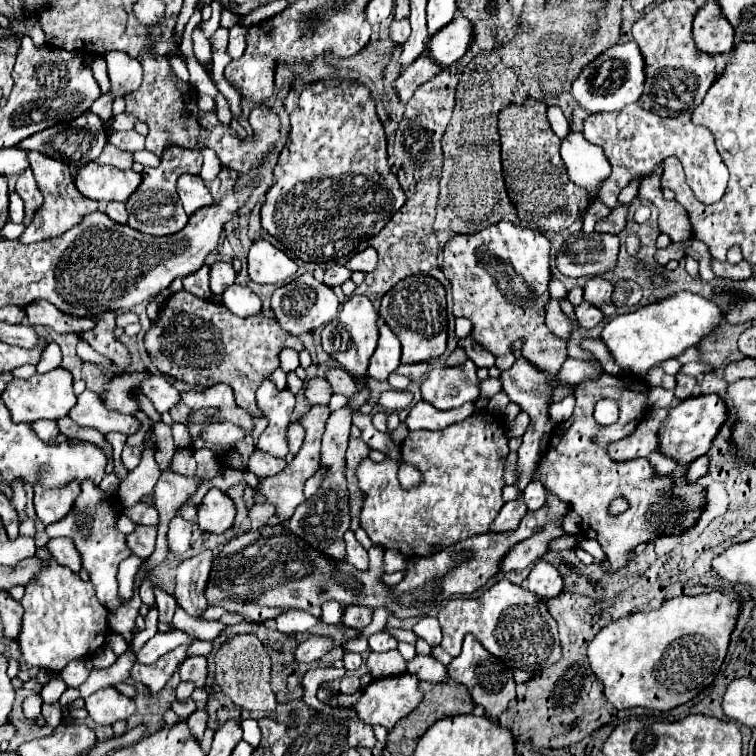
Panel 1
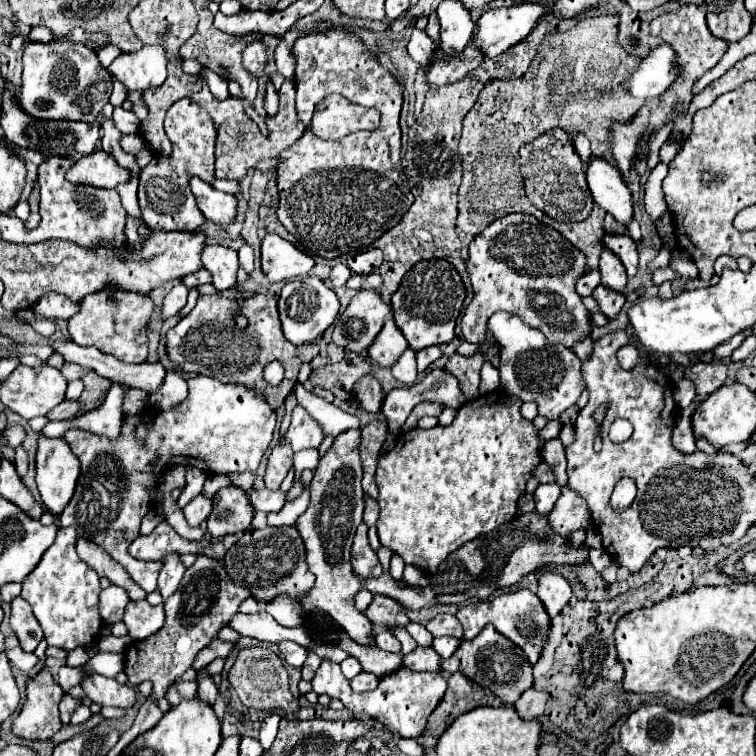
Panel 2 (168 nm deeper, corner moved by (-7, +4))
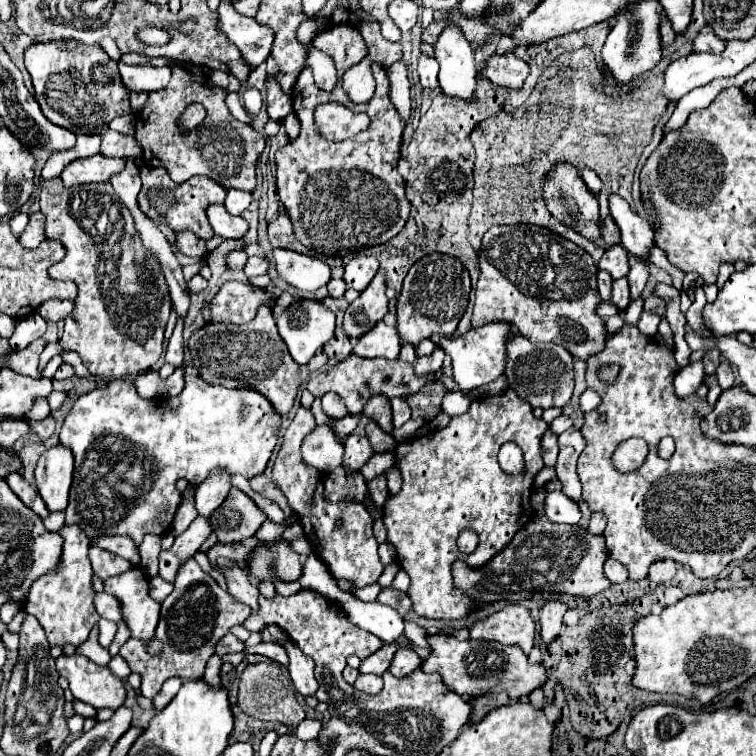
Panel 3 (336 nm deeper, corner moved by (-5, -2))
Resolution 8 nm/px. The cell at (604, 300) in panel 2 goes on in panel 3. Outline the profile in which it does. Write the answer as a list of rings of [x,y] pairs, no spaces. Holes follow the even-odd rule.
[[[619,278],[613,282],[613,304],[617,304],[621,310],[625,310],[629,306],[629,284],[625,278]]]

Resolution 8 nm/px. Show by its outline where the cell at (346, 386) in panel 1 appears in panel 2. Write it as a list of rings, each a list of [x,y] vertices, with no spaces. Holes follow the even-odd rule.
[[[373,376],[361,378],[357,382],[357,386],[353,386],[353,394],[361,402],[363,410],[367,410],[367,412],[379,412],[381,410],[381,402],[383,402],[385,394],[381,390],[381,384]]]

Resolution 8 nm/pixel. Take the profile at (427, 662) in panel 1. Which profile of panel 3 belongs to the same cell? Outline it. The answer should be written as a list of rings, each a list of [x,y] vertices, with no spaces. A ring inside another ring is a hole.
[[[399,648],[393,656],[393,662],[389,666],[389,672],[393,676],[409,676],[413,670],[417,670],[421,664],[421,658],[407,648]]]

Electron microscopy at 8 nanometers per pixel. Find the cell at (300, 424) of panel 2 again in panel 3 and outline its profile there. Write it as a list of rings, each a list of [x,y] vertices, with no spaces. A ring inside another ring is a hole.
[[[317,426],[305,438],[301,454],[307,464],[313,464],[317,470],[321,468],[325,474],[343,462],[343,446],[335,440],[329,426]]]

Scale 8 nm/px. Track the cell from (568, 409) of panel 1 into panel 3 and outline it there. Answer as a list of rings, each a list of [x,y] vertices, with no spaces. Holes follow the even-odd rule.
[[[585,390],[583,394],[581,394],[581,410],[584,413],[590,412],[596,409],[601,402],[601,398],[597,392],[593,392],[593,390]]]

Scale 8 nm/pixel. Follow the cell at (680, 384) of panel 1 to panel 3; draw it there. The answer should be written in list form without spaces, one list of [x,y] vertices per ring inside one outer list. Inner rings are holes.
[[[727,360],[721,362],[721,366],[717,368],[717,378],[719,378],[719,384],[723,390],[729,390],[735,386],[735,374],[733,374],[733,368]]]

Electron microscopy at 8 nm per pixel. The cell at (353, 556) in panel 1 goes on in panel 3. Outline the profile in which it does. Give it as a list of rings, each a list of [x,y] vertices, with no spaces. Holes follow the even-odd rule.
[[[299,406],[297,416],[293,424],[287,428],[281,452],[275,460],[273,466],[273,480],[279,484],[279,488],[285,492],[289,506],[295,510],[299,516],[299,522],[305,530],[305,536],[311,540],[315,554],[327,564],[329,572],[335,578],[345,578],[355,584],[355,588],[369,586],[379,580],[383,572],[383,564],[377,554],[377,540],[373,534],[373,518],[367,512],[363,504],[351,502],[351,504],[329,504],[325,502],[325,492],[323,492],[323,474],[305,464],[301,456],[301,444],[303,438],[315,430],[315,418],[311,410],[305,410]],[[341,518],[341,526],[335,526],[335,520]]]

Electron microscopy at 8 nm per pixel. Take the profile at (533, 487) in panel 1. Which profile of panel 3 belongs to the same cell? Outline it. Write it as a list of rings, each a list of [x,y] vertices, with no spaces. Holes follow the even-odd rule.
[[[547,492],[545,516],[557,524],[579,524],[581,510],[575,500],[563,496],[563,492]]]

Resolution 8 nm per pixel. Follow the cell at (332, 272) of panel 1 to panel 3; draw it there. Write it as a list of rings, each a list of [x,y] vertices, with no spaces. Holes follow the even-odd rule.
[[[331,278],[329,284],[327,284],[327,290],[329,290],[331,298],[341,298],[345,294],[347,286],[345,286],[345,282],[341,278]]]

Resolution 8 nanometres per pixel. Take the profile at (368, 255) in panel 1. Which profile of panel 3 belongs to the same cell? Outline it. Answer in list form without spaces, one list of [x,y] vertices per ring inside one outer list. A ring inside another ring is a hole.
[[[357,256],[345,266],[343,280],[353,290],[363,292],[373,280],[373,276],[377,274],[377,270],[379,270],[379,262],[375,260],[375,256]]]

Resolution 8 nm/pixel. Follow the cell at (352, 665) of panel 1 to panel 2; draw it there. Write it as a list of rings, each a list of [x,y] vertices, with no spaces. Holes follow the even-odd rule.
[[[349,656],[349,658],[345,658],[345,660],[341,662],[341,670],[343,670],[343,674],[351,680],[353,676],[357,676],[357,674],[361,672],[361,664],[357,662],[357,658]]]

